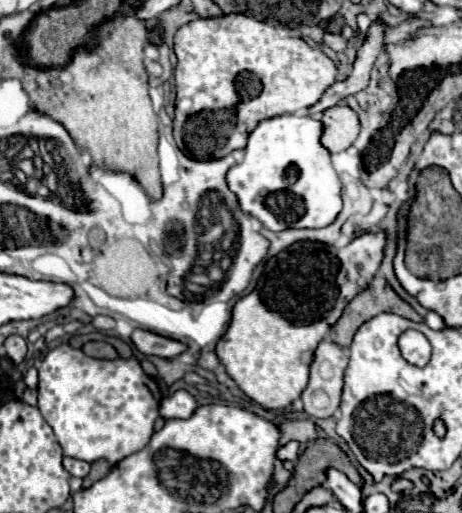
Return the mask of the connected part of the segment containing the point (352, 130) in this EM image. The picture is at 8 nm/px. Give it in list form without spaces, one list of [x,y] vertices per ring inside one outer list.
[[[333,106],[323,112],[321,144],[329,152],[341,152],[349,148],[359,134],[359,118],[349,106]]]

